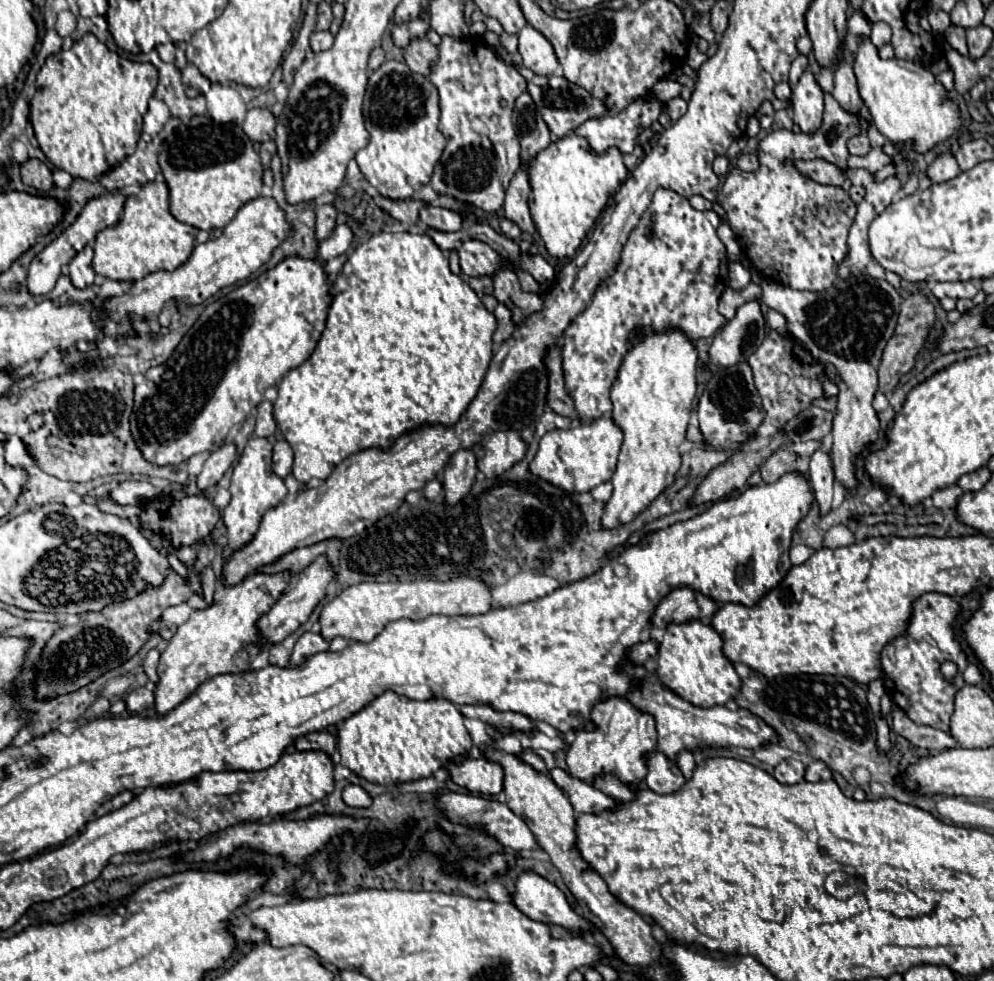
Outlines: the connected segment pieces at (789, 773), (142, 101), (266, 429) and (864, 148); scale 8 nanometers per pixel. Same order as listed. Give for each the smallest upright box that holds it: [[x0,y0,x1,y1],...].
[[773,759,805,785],[31,33,157,181],[255,401,275,437],[847,135,871,155]]

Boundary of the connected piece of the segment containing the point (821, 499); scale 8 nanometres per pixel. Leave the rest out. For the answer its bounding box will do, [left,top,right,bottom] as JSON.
[809,449,833,515]

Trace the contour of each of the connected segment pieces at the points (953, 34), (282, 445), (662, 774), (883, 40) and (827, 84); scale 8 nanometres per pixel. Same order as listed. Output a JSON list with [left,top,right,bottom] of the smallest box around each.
[[945,25,969,55],[273,439,293,477],[645,751,685,793],[871,21,891,47],[817,67,833,93]]

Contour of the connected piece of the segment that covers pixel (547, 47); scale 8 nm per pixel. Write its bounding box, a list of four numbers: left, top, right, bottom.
[519,25,559,75]

